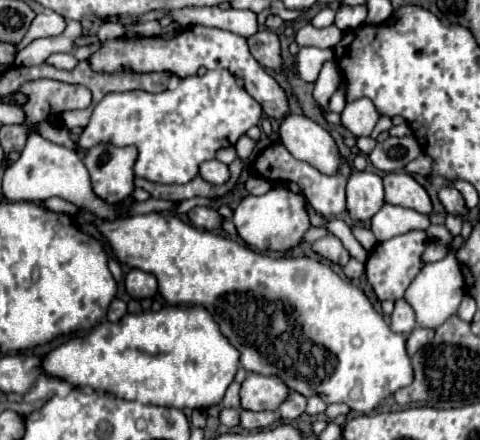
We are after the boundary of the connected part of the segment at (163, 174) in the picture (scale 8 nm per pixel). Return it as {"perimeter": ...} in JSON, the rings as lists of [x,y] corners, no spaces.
{"perimeter":[[[208,70],[204,76],[196,74],[182,79],[173,75],[167,89],[170,90],[164,90],[160,94],[132,90],[132,92],[104,96],[104,100],[96,104],[90,124],[80,134],[76,142],[78,148],[88,150],[100,142],[112,142],[116,146],[136,146],[138,148],[138,160],[134,166],[136,176],[160,184],[186,184],[194,176],[198,176],[198,166],[204,160],[212,160],[220,148],[234,146],[236,140],[244,136],[252,126],[256,126],[262,116],[260,104],[246,92],[240,80],[236,80],[236,76],[228,70]]]}

